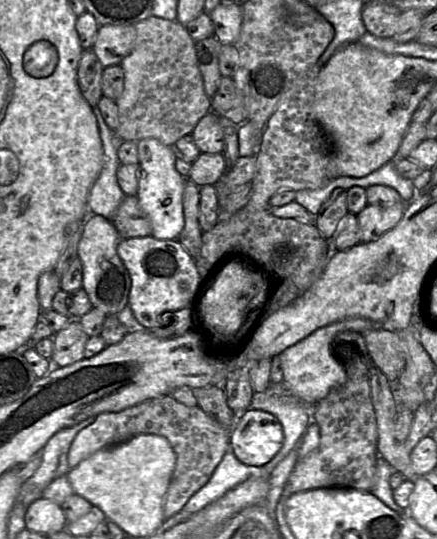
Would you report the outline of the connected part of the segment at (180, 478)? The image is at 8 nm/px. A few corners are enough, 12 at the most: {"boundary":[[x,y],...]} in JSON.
{"boundary":[[164,395],[101,413],[73,440],[69,469],[138,435],[176,455],[169,519],[207,484],[231,432]]}

